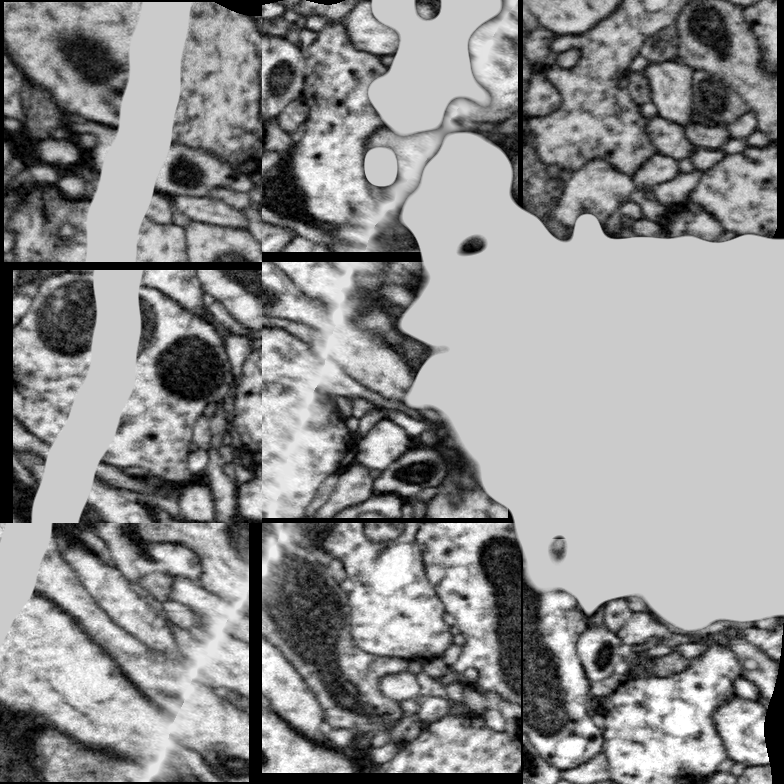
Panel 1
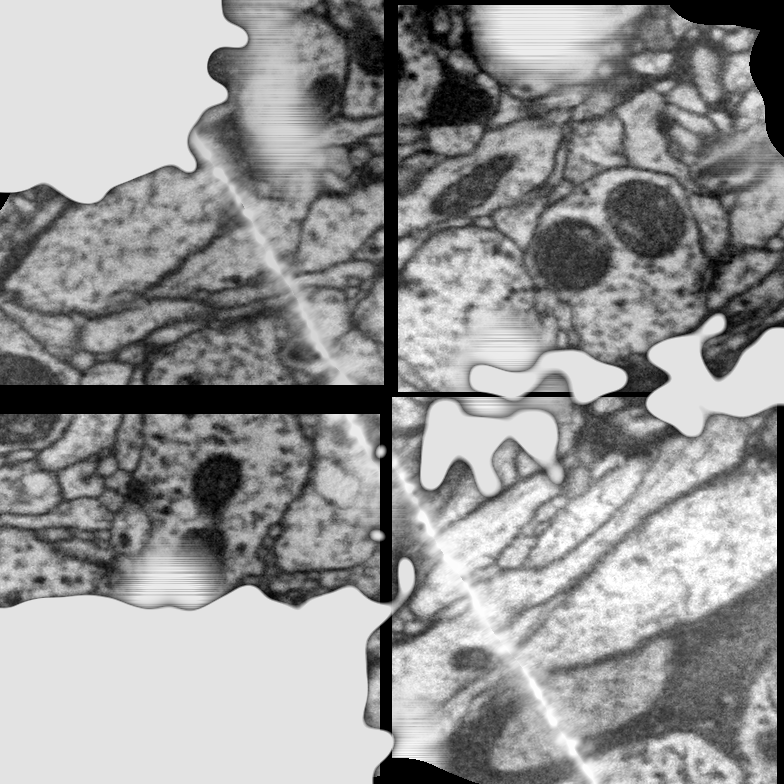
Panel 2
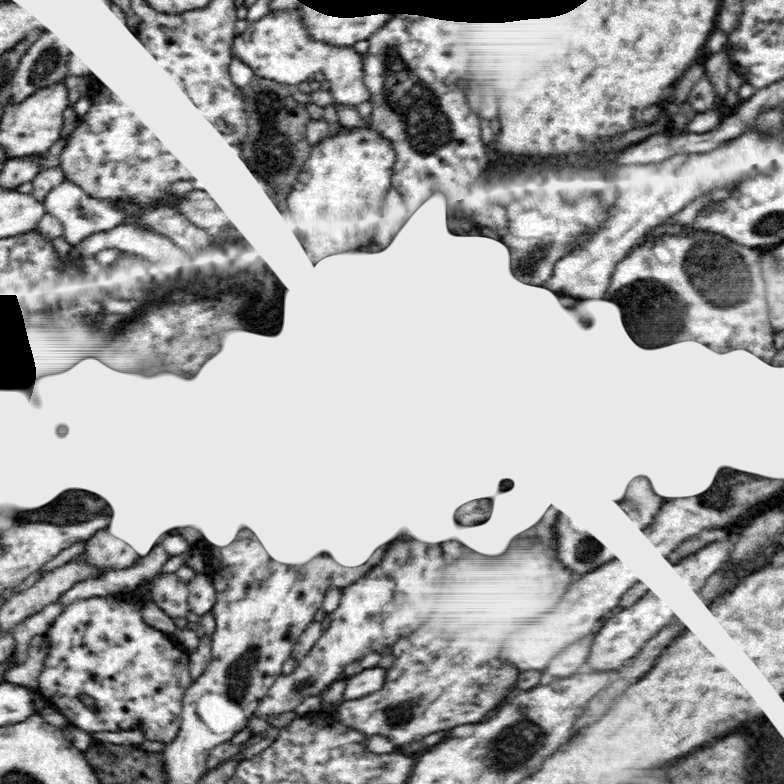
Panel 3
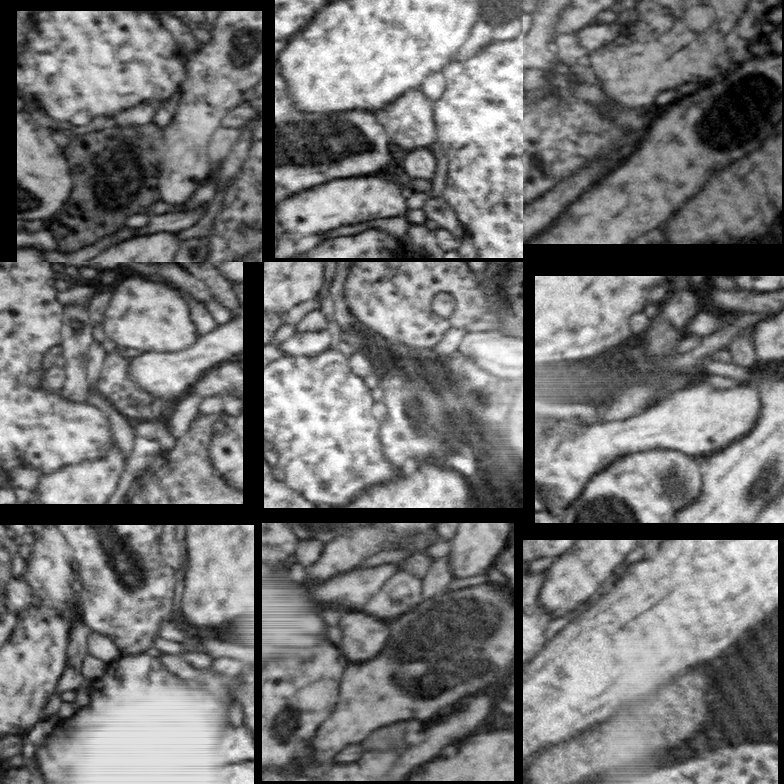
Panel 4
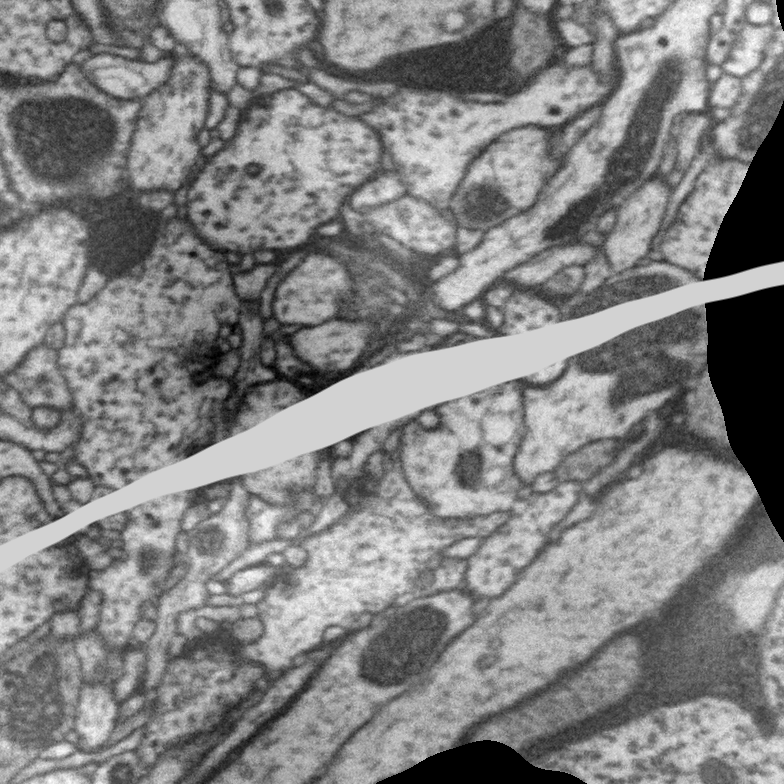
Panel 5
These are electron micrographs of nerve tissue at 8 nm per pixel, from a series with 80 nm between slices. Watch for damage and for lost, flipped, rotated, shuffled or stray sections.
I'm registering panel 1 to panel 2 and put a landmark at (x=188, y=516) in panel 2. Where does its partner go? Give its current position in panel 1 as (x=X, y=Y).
(x=541, y=633)

